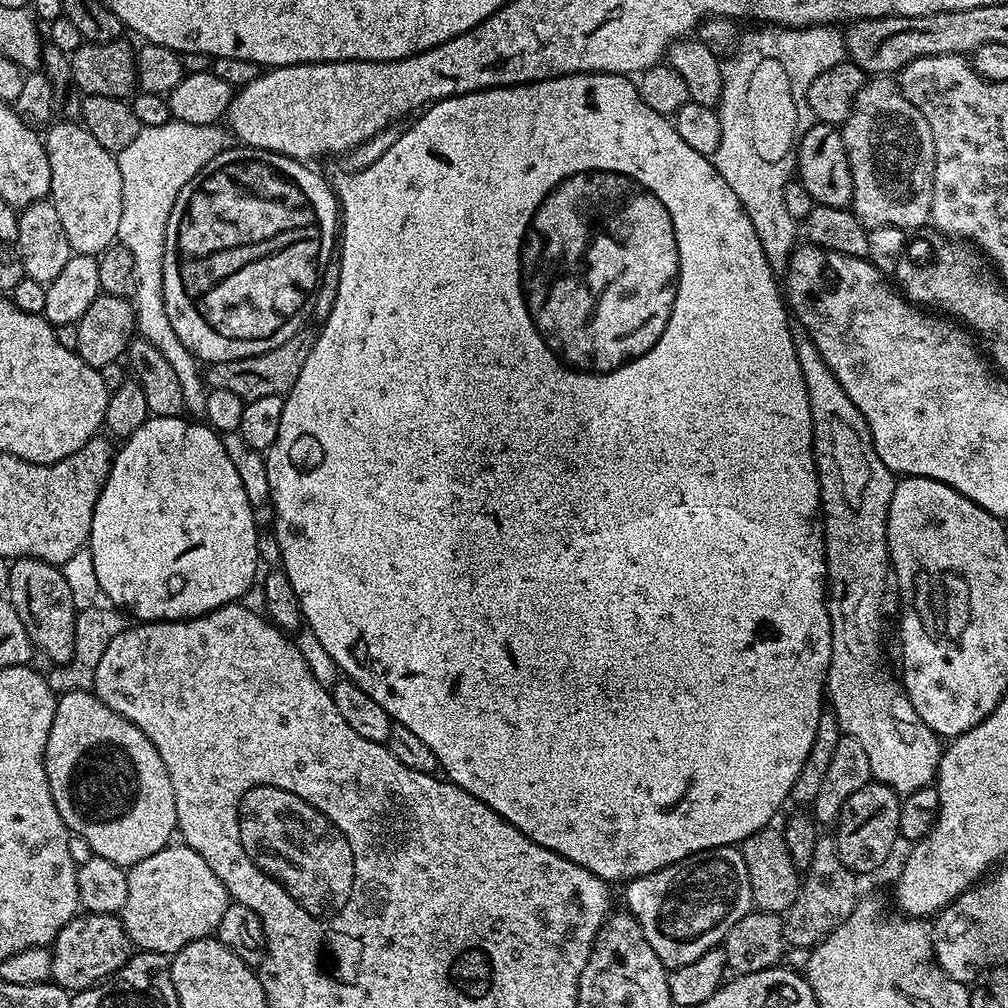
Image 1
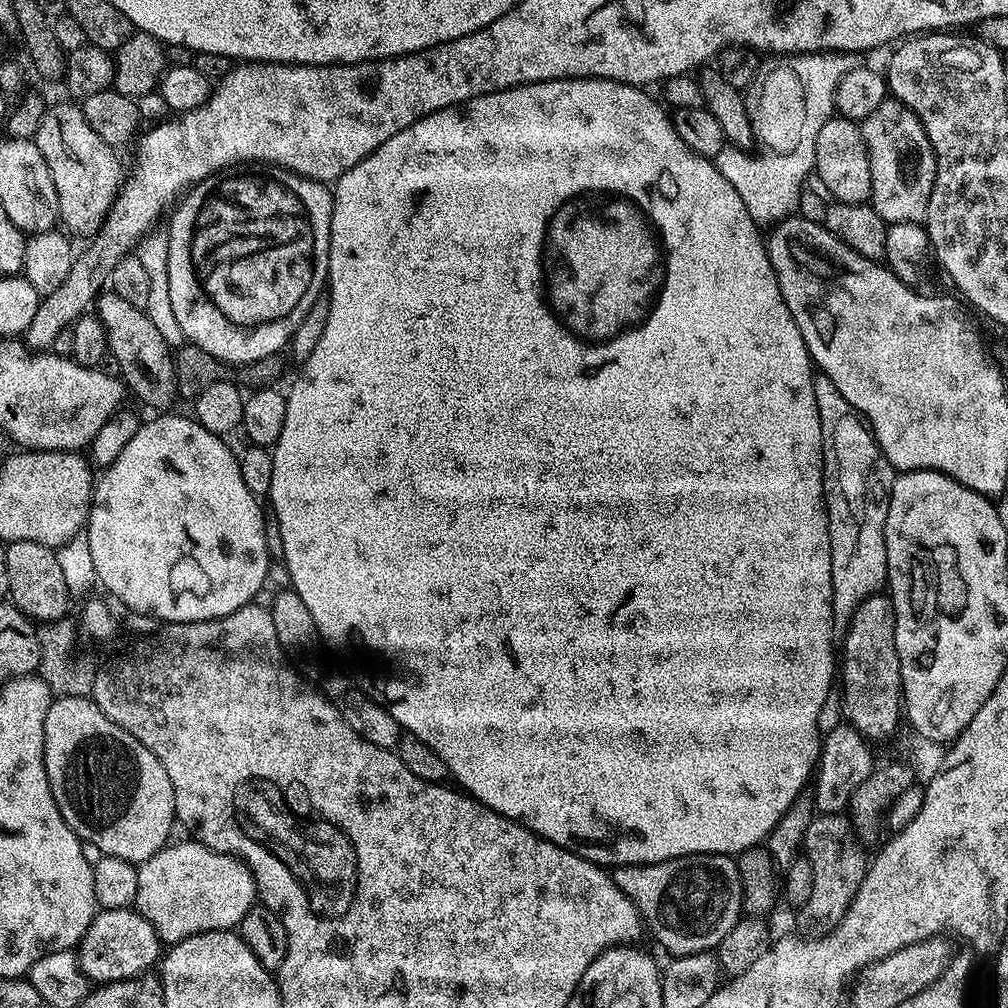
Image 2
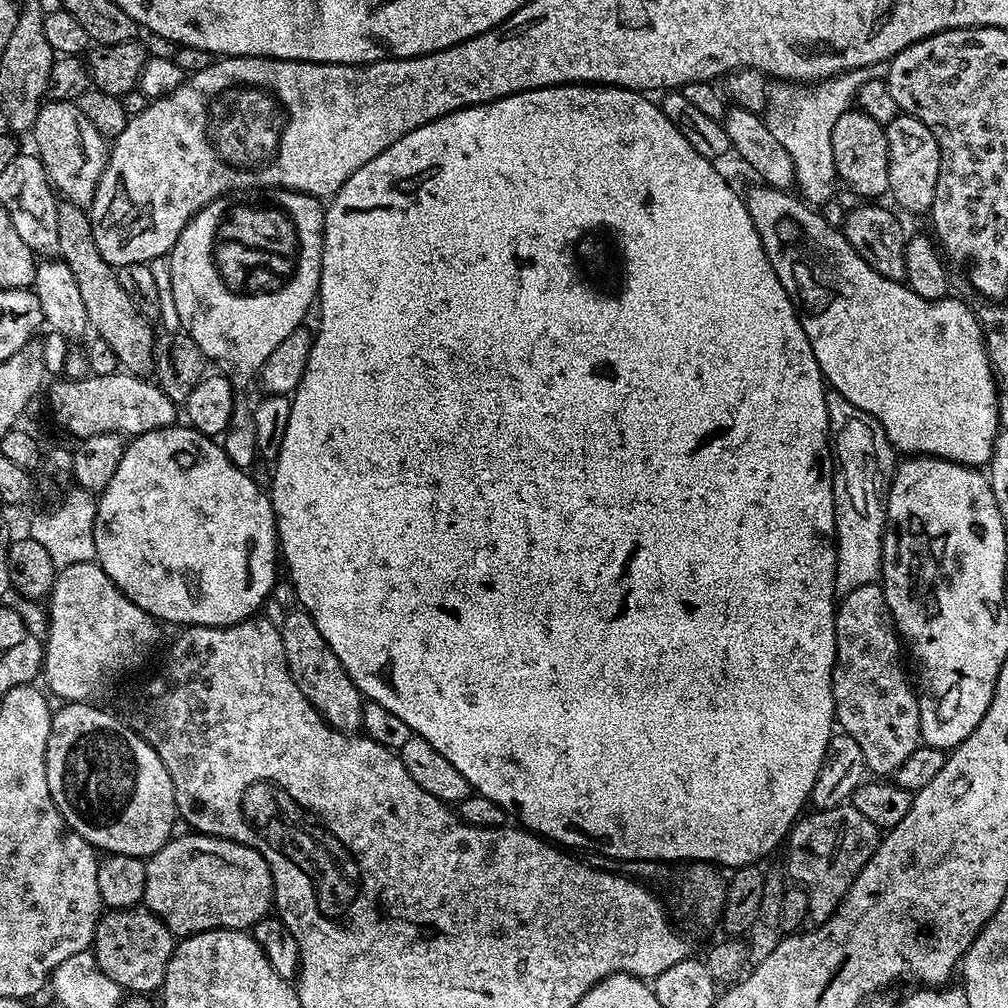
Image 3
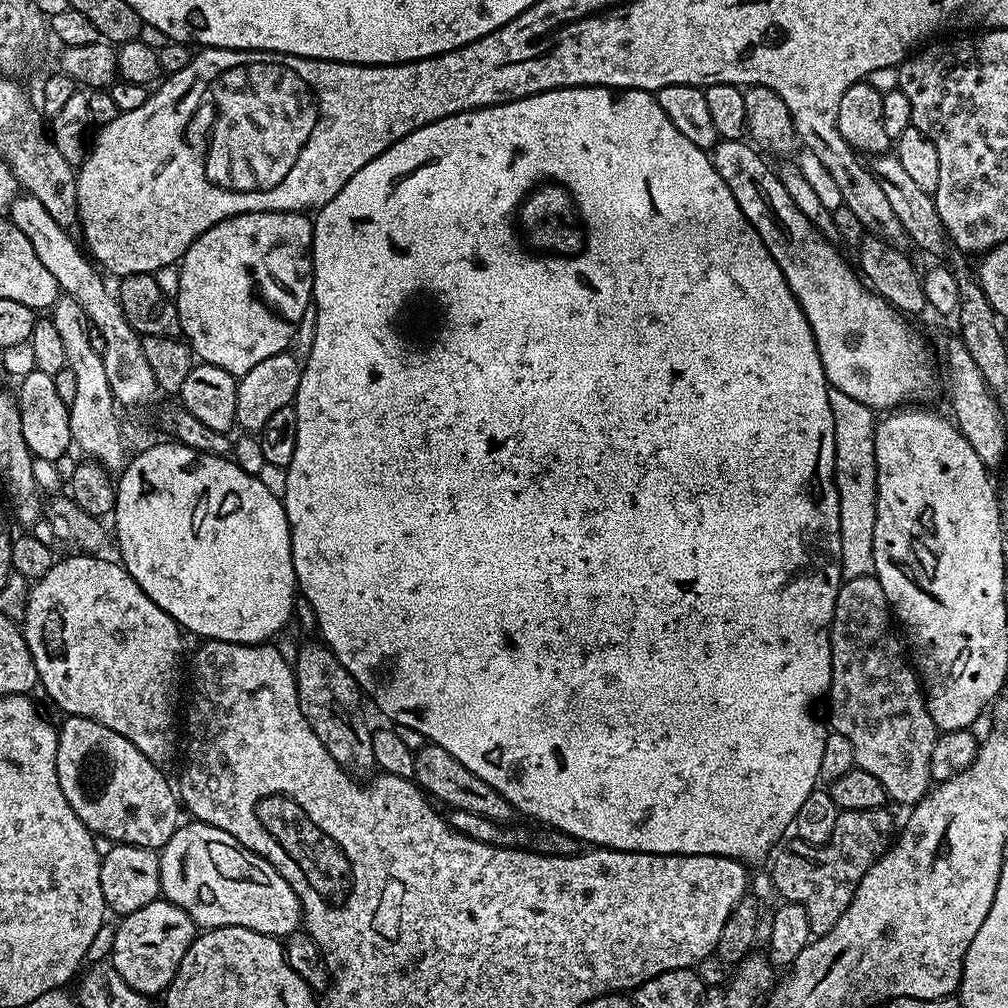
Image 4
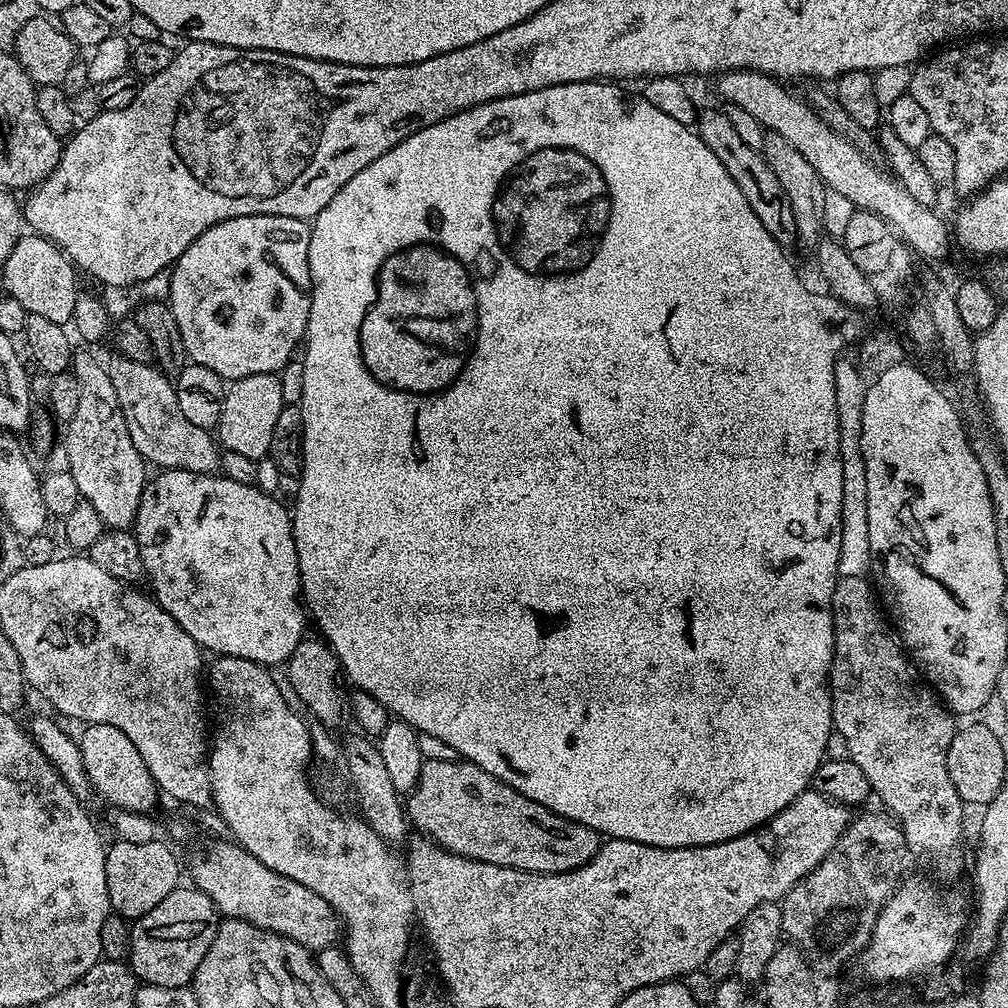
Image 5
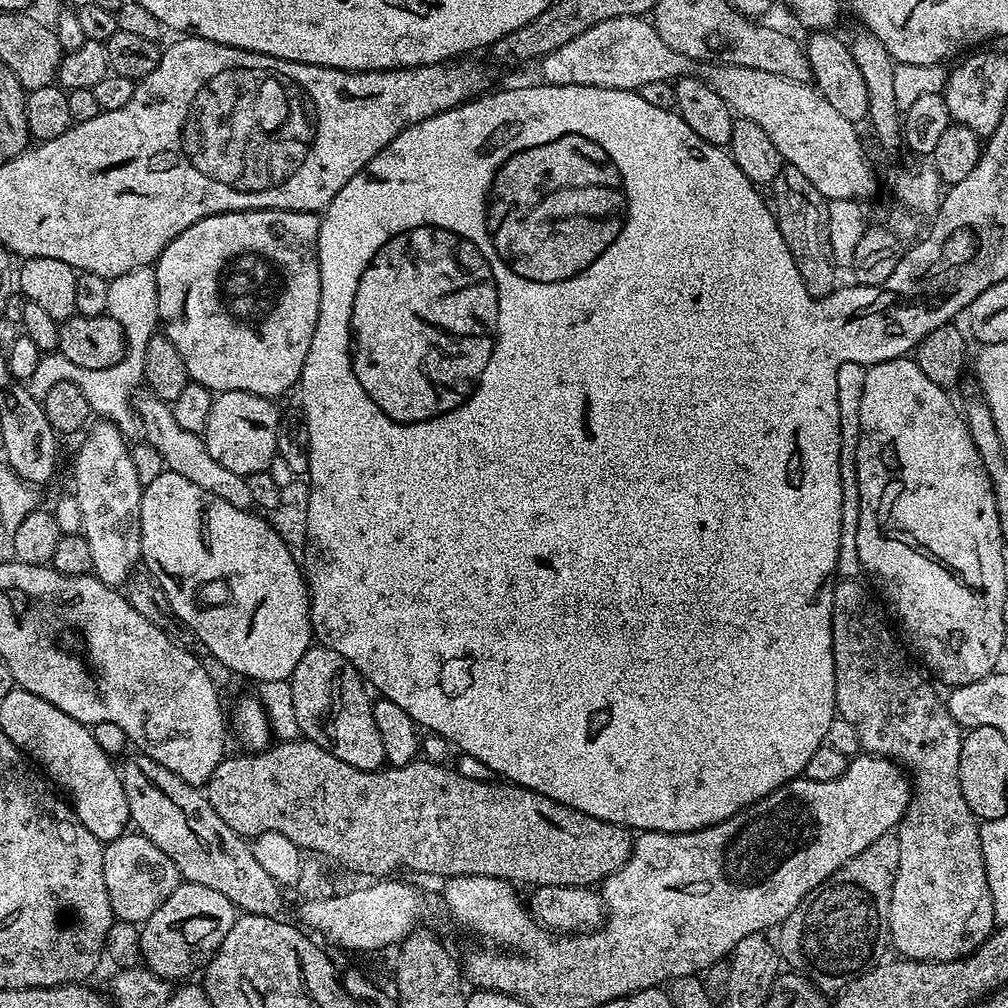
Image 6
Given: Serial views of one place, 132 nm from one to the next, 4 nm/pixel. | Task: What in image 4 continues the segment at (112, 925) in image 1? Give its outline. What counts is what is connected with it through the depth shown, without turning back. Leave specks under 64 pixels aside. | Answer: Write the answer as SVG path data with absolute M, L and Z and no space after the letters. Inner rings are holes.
M163 898L150 902L150 906L142 906L142 910L134 910L119 923L112 936L110 963L114 970L136 991L151 998L156 996L155 992L163 993L174 978L182 958L186 958L186 950L190 950L196 941L197 924L186 910Z

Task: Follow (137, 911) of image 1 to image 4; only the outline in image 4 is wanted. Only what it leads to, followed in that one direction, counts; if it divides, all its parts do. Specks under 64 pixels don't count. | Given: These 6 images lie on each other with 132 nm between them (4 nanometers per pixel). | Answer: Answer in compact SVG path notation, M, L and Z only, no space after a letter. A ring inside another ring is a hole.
M199 822L181 823L160 854L163 899L186 910L201 929L242 926L258 934L287 938L302 924L298 894L258 854L244 848L226 830Z

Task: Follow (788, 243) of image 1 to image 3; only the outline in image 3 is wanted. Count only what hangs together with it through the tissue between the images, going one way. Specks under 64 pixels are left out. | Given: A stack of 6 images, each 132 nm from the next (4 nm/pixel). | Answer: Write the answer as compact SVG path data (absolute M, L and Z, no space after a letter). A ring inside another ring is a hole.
M883 60L842 72L811 86L804 82L776 82L769 87L768 105L764 107L762 118L770 134L786 146L786 154L790 154L790 162L794 162L796 171L795 187L800 188L799 195L809 205L820 206L837 195L838 177L832 145L834 122L838 122L838 118L853 107L856 92L863 84L872 80L887 80L889 74L889 60Z

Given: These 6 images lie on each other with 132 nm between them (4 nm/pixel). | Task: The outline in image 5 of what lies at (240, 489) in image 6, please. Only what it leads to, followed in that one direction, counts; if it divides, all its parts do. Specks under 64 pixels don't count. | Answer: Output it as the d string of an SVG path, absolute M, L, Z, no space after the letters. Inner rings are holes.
M116 358L113 364L107 365L107 369L110 382L114 382L114 390L118 393L130 438L134 438L138 454L149 465L157 464L155 467L160 470L177 468L205 474L215 473L220 468L222 454L219 449L216 450L213 433L207 428L194 426L194 422L188 421L186 414L182 414L173 381L159 367Z

